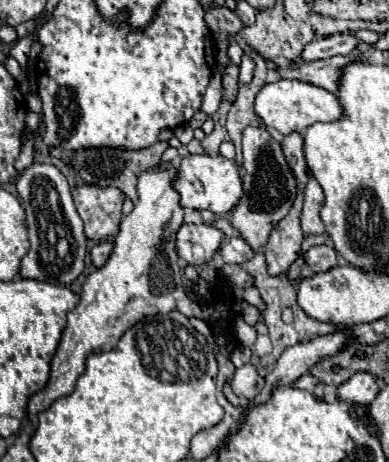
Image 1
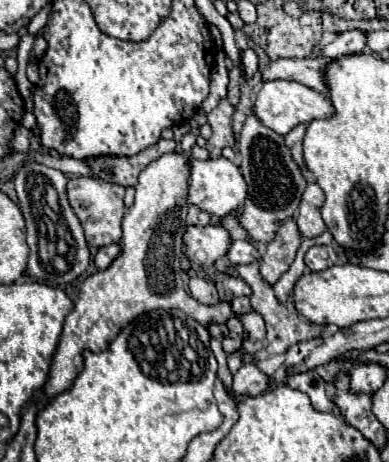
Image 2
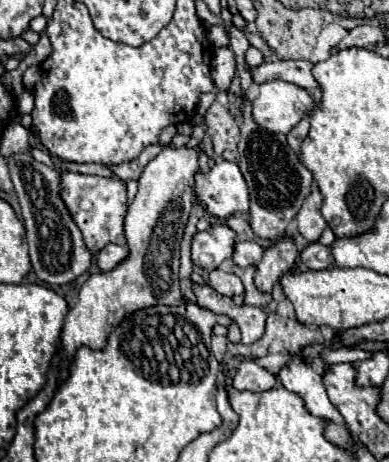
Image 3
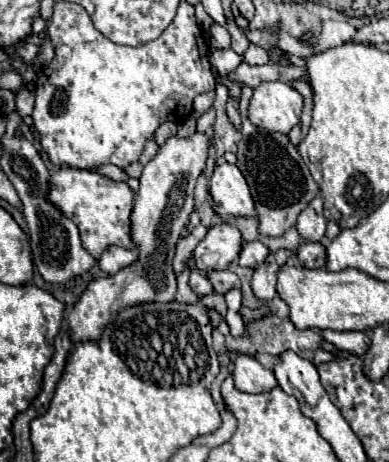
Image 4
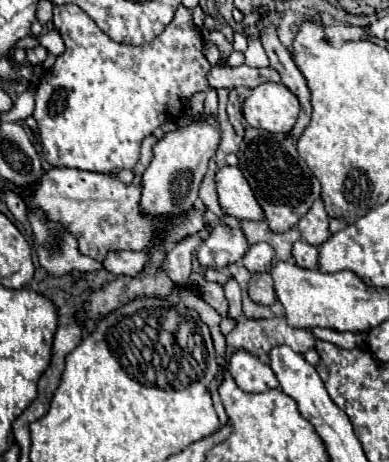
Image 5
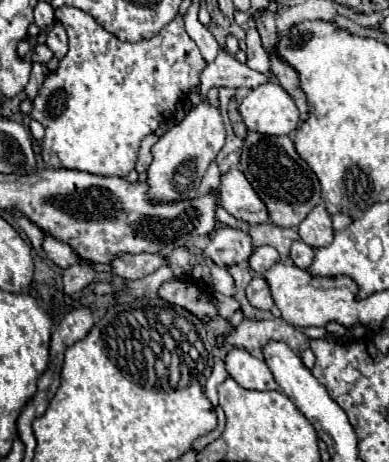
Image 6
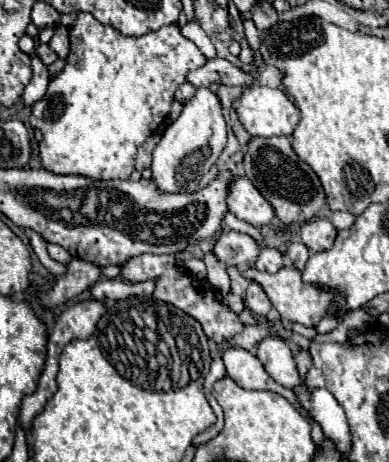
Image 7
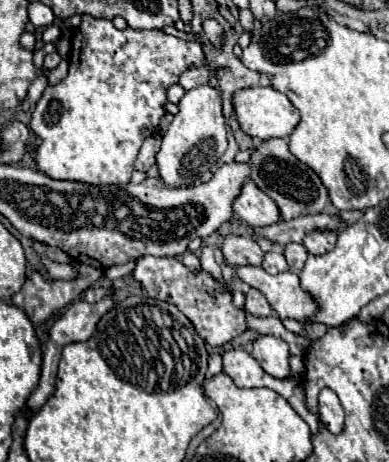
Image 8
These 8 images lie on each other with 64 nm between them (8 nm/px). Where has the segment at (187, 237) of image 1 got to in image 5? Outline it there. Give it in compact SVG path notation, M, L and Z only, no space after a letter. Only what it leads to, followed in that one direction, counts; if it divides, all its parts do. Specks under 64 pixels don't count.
M218 224L210 230L210 236L198 248L198 260L202 266L226 268L228 264L240 262L248 252L250 244L240 228L230 228L226 224Z

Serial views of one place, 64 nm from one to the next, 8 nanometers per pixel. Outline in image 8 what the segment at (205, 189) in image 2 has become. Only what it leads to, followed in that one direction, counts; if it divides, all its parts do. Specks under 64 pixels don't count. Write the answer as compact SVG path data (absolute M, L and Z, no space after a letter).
M248 180L240 196L236 198L234 216L258 228L258 226L276 224L280 220L280 210L268 194L264 194L252 180Z

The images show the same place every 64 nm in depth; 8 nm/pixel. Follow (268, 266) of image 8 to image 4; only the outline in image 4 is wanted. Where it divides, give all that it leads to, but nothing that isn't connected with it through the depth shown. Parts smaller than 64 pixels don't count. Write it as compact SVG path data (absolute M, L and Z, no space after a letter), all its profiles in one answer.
M246 242L246 244L242 246L238 264L254 270L254 268L258 268L260 264L264 264L264 260L266 260L268 254L270 254L270 250L268 250L268 246L264 246L262 242Z

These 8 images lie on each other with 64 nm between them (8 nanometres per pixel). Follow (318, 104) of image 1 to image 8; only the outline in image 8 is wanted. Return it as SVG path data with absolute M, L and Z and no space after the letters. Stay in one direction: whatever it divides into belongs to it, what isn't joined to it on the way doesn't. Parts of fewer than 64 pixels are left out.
M254 86L254 88L236 90L232 104L234 104L236 118L240 122L240 128L252 138L260 138L260 140L284 138L300 122L300 114L296 112L296 108L292 108L292 102L282 92L274 90L272 86L268 86L268 88Z

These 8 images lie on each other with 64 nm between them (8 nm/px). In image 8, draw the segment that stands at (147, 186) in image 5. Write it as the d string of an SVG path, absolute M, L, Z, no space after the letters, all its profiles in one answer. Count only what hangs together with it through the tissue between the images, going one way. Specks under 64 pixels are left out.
M212 86L192 88L182 96L178 108L178 114L174 116L162 138L160 152L156 154L156 164L160 170L160 178L168 186L192 186L198 182L200 170L214 166L228 146L220 90Z

